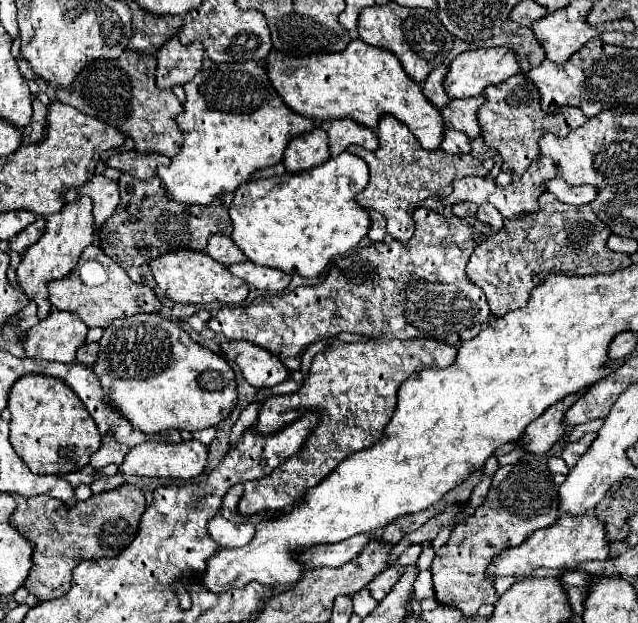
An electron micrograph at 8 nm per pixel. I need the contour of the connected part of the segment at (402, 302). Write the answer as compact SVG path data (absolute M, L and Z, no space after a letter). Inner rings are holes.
M428 208L414 210L414 236L404 244L400 240L370 244L366 248L348 252L336 258L336 266L329 266L325 280L316 286L298 286L288 294L264 294L258 296L248 306L226 306L210 318L208 328L228 340L248 340L260 348L270 350L274 356L288 364L288 368L300 368L302 354L308 344L328 339L341 332L374 336L374 338L432 338L444 344L460 346L462 342L474 338L484 322L490 320L490 308L486 304L484 292L466 278L466 264L472 256L476 244L474 234L486 234L488 226L478 218L462 218L462 236L456 236L456 218L446 218Z

